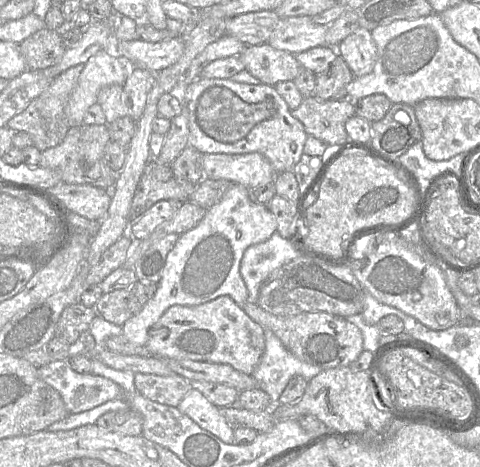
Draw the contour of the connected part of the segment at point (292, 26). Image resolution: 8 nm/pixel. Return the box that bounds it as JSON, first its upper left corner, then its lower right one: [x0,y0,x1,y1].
[267,16,327,55]

